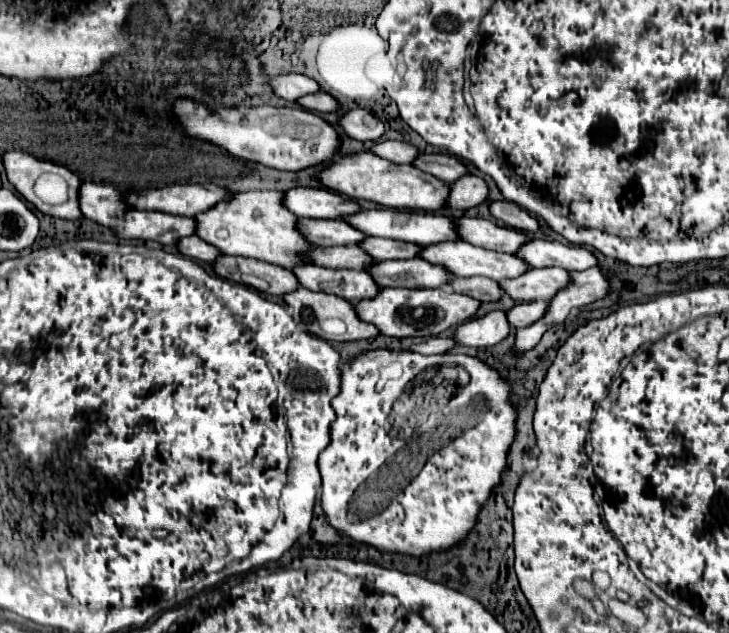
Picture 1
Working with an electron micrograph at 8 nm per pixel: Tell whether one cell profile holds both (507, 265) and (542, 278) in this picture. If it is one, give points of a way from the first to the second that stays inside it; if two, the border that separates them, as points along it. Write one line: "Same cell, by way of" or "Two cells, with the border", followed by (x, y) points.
Two cells, with the border (499, 284), (500, 281), (504, 281), (504, 279), (519, 277), (520, 275), (522, 275), (522, 273), (525, 273), (529, 269), (529, 267)

